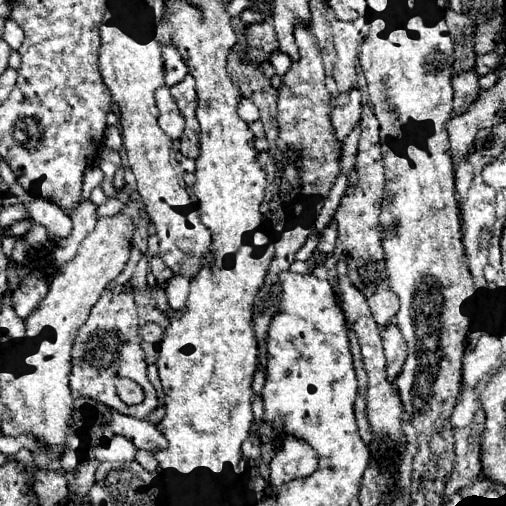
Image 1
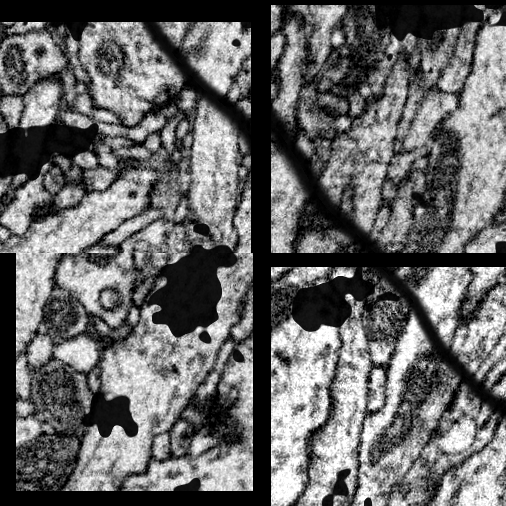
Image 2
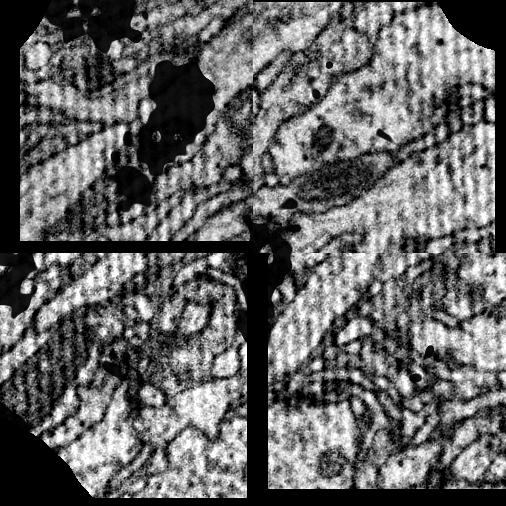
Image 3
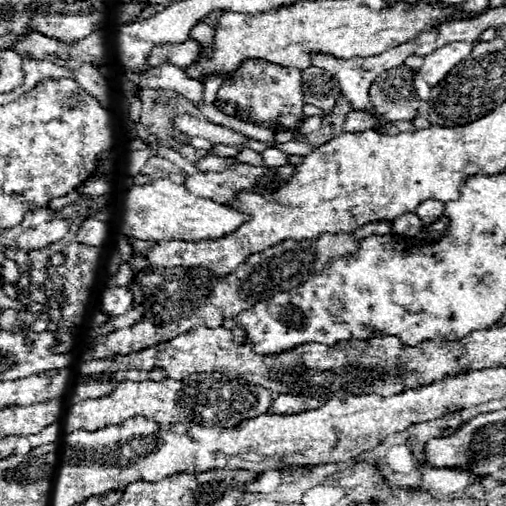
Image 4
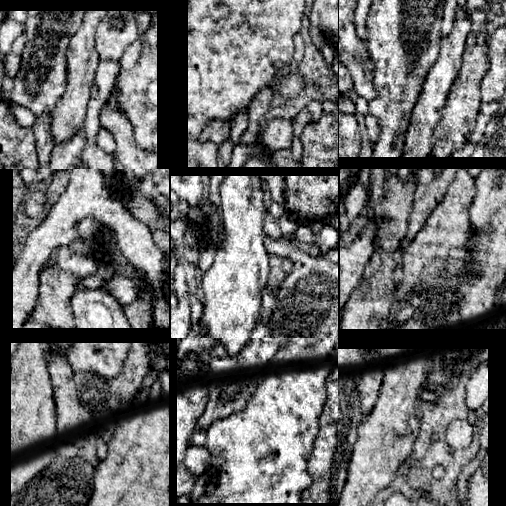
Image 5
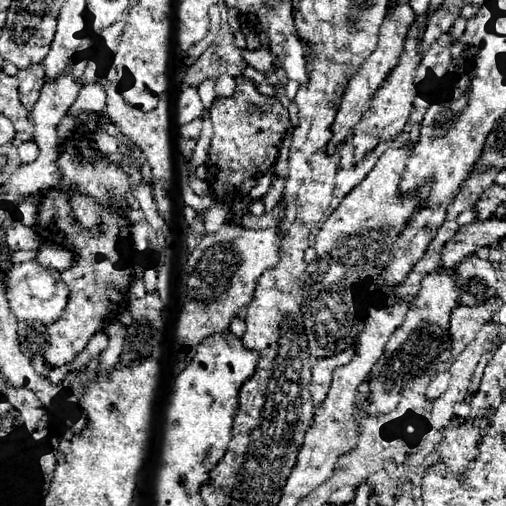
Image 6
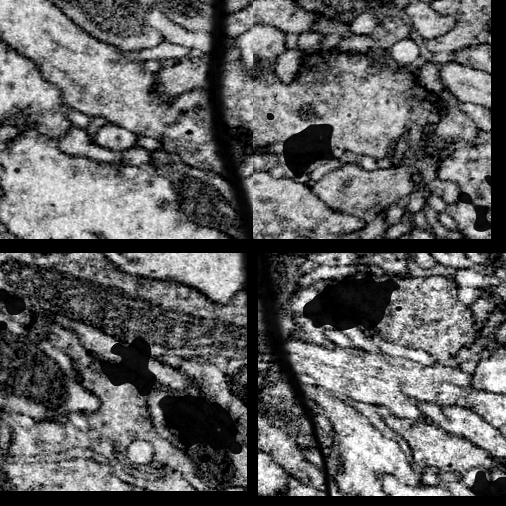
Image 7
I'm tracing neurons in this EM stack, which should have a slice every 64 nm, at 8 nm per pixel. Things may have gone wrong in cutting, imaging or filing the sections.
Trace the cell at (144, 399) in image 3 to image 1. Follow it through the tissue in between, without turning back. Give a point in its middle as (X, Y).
(175, 69)

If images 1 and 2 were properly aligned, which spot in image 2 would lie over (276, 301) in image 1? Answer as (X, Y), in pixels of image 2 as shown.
(286, 306)

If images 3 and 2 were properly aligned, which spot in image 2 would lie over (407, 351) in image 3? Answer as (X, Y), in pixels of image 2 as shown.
(110, 192)

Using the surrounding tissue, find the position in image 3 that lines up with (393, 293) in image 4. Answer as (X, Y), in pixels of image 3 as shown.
(406, 83)

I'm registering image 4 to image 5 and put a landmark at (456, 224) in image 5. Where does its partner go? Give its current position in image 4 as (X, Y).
(92, 423)

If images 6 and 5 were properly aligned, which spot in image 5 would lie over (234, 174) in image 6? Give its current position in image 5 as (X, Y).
(311, 210)

